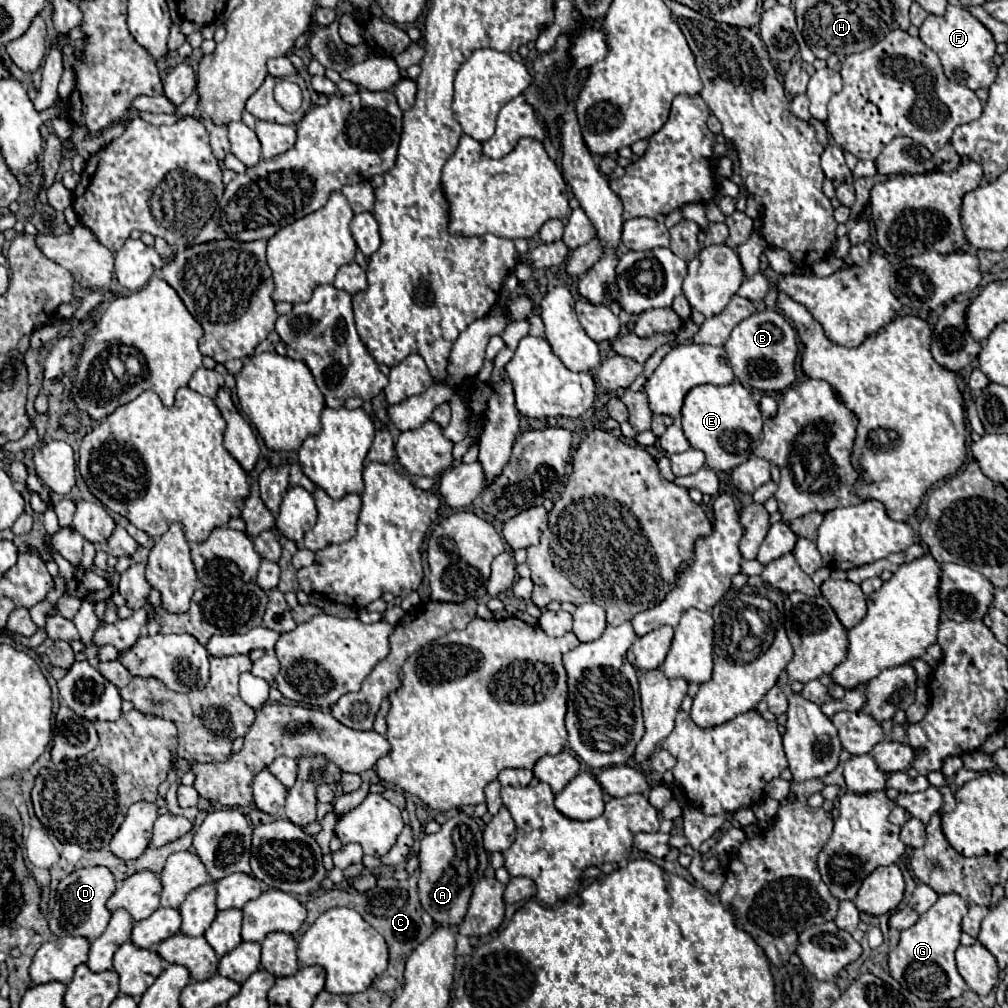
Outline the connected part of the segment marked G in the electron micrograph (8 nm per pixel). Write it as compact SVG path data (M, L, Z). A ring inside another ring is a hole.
M944 894L938 902L920 914L920 920L902 932L898 946L888 956L890 976L906 986L922 1000L946 1002L958 998L966 990L966 982L956 970L954 952L960 946L960 922L968 912L968 904L958 894Z

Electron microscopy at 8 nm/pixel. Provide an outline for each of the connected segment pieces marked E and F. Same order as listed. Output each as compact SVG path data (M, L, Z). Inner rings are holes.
M734 382L728 386L704 384L688 392L682 406L682 430L692 448L706 454L706 464L712 470L732 470L752 456L754 444L762 434L762 412L752 400L752 392Z
M948 4L944 16L928 16L920 26L920 40L940 56L948 80L968 86L970 90L988 88L996 80L996 66L992 62L996 54L996 42L992 32L980 24L966 8Z

